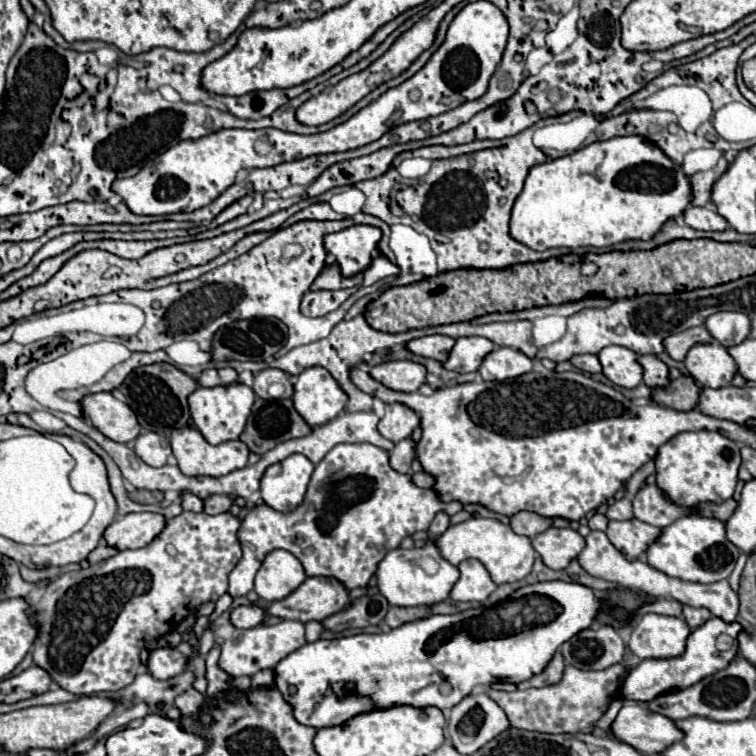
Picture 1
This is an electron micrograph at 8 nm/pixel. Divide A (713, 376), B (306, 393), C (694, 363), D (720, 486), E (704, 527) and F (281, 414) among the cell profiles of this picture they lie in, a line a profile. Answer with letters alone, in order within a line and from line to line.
A C
B
D
E
F

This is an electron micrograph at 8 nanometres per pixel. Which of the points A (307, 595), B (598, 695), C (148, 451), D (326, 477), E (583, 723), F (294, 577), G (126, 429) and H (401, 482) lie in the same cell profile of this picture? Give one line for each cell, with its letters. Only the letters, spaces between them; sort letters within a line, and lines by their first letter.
A
B E
C
D H
F
G

